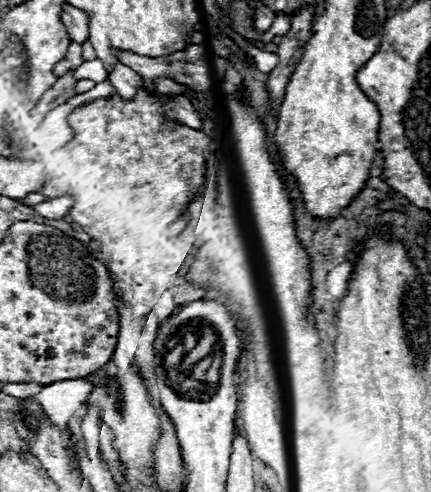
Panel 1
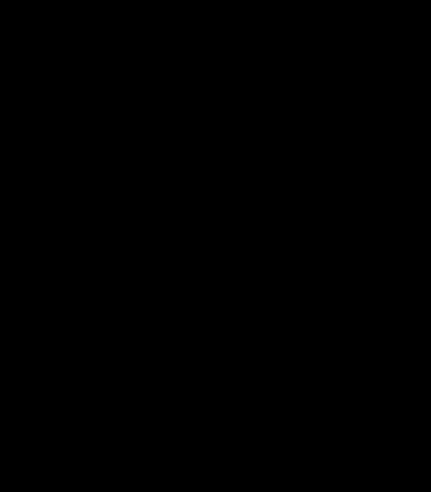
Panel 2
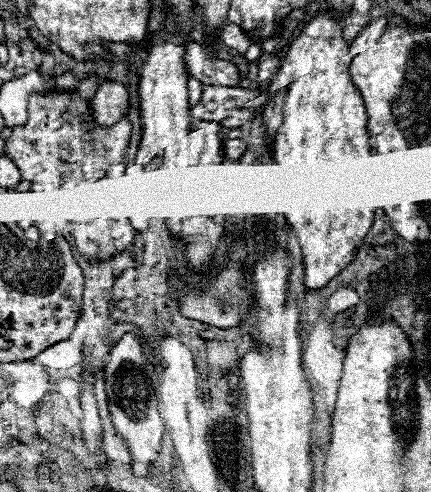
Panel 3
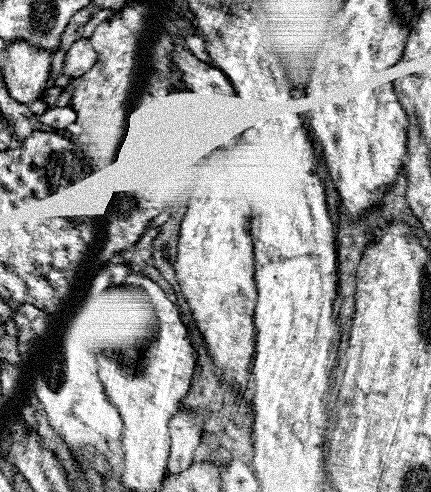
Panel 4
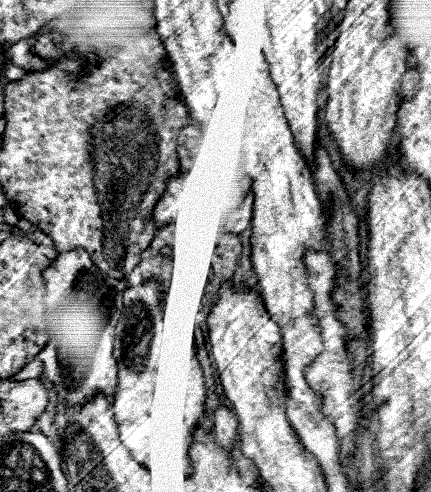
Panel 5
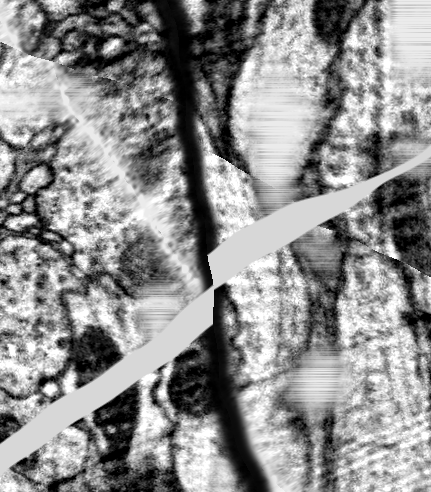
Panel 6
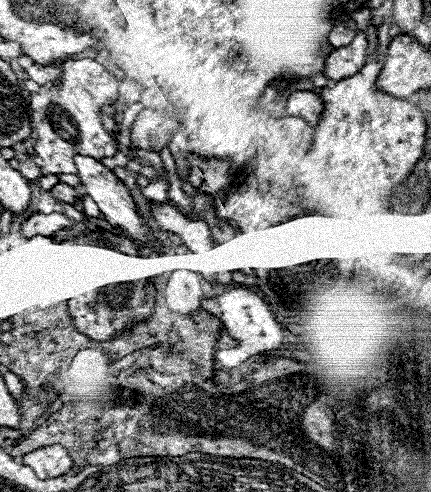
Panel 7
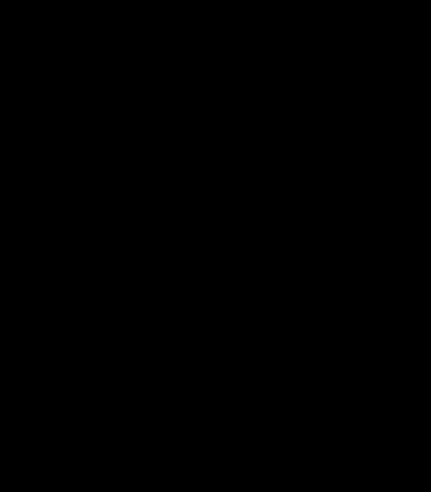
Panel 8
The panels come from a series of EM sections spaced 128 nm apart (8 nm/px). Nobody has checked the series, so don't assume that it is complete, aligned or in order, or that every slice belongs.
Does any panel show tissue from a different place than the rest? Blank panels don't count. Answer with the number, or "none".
none

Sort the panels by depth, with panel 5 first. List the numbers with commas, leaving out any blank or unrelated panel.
5, 6, 4, 1, 3, 7

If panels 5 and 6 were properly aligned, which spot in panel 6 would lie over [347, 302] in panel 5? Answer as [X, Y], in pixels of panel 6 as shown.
[309, 331]

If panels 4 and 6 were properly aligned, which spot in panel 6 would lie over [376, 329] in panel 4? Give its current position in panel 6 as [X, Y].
[373, 391]

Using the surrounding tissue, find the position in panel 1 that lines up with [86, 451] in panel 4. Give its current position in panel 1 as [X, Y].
[151, 479]

